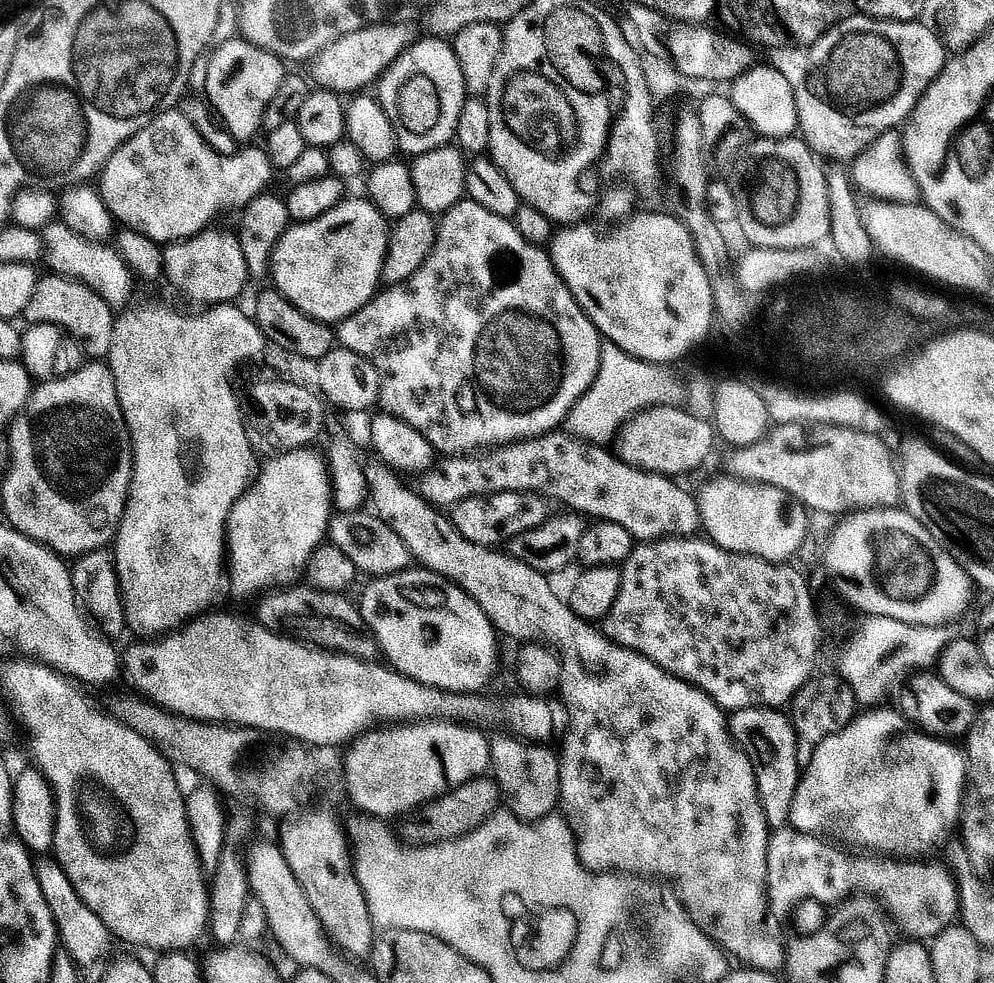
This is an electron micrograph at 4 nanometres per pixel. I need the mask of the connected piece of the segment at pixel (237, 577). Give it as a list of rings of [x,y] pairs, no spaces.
[[[299,448],[271,457],[228,516],[226,584],[240,600],[295,585],[305,575],[308,559],[325,543],[334,515],[334,489],[325,457],[312,451]]]

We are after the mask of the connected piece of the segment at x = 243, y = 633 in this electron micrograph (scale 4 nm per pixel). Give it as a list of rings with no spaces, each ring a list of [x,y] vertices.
[[[205,614],[163,638],[136,642],[140,644],[123,649],[122,676],[136,691],[133,693],[185,720],[250,728],[257,733],[281,732],[292,739],[289,741],[313,749],[348,746],[366,732],[381,726],[400,726],[405,722],[451,722],[479,730],[509,728],[512,731],[509,733],[515,739],[544,746],[549,743],[548,739],[556,726],[552,708],[544,698],[517,694],[503,704],[500,700],[487,700],[484,694],[444,692],[441,688],[431,688],[411,680],[383,663],[372,664],[355,656],[325,652],[302,644],[299,640],[266,630],[255,619],[239,620],[236,616],[212,615]]]

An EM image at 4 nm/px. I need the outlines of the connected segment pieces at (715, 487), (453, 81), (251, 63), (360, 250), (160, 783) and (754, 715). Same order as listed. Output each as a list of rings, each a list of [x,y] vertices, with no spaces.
[[[723,479],[710,481],[696,496],[700,523],[707,539],[719,548],[762,558],[771,564],[791,561],[791,556],[804,544],[804,524],[788,509],[789,496],[774,486]]]
[[[444,38],[423,39],[417,39],[405,50],[378,81],[378,99],[394,126],[399,151],[409,152],[409,157],[412,158],[426,154],[430,150],[447,148],[455,141],[458,118],[462,114],[462,106],[466,99],[462,66],[458,66],[458,58],[451,43]]]
[[[243,38],[228,40],[214,52],[211,53],[213,56],[208,64],[208,73],[204,76],[207,103],[236,141],[255,141],[252,139],[264,128],[266,110],[274,94],[278,94],[278,86],[282,86],[284,81],[285,65],[280,57],[249,44]]]
[[[345,198],[322,218],[289,227],[272,255],[271,283],[310,318],[339,325],[378,295],[389,235],[389,221],[371,200]]]
[[[20,662],[24,664],[12,664],[4,672],[4,692],[8,695],[7,703],[14,713],[15,719],[24,723],[24,728],[33,736],[32,756],[35,767],[44,775],[52,786],[52,792],[56,795],[56,847],[54,859],[61,864],[82,902],[98,914],[100,921],[108,928],[113,937],[125,940],[128,944],[137,944],[140,948],[153,948],[156,954],[165,952],[182,952],[191,949],[191,944],[200,940],[200,935],[209,931],[208,927],[208,894],[209,881],[206,879],[204,865],[200,863],[200,855],[194,846],[192,831],[188,825],[188,815],[184,805],[186,796],[180,793],[180,784],[176,781],[173,765],[156,749],[142,734],[130,730],[121,720],[107,711],[95,708],[88,704],[86,697],[82,696],[74,687],[73,681],[56,672],[55,669],[45,667],[37,662]]]
[[[747,708],[731,713],[730,731],[733,740],[740,745],[754,766],[760,801],[769,825],[787,825],[788,815],[794,806],[794,794],[798,790],[802,775],[791,719],[783,711],[775,708]]]

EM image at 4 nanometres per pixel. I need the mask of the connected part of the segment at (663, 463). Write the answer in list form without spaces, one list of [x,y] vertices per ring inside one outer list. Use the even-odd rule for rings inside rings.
[[[683,407],[679,408],[650,408],[639,416],[632,417],[618,433],[615,441],[615,451],[625,464],[642,468],[658,476],[669,478],[680,478],[683,472],[692,471],[706,456],[712,452],[712,440],[714,441],[714,428],[707,419],[699,420],[696,416],[684,412]]]

